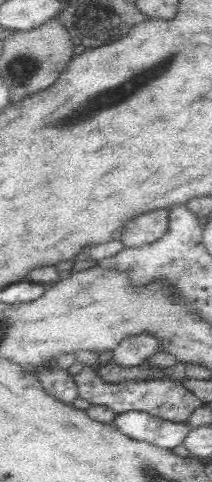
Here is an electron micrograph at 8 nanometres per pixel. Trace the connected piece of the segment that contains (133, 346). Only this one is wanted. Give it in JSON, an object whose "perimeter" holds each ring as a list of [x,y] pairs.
{"perimeter":[[[136,334],[126,340],[122,340],[118,346],[114,346],[113,359],[123,367],[140,365],[149,356],[156,352],[164,351],[166,342],[160,342],[156,336],[150,334]]]}

